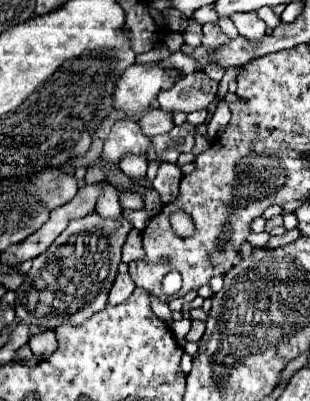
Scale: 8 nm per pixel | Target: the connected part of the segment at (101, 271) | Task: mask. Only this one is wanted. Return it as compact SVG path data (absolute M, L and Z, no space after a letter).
M90 212L80 220L70 220L68 228L52 246L32 260L26 280L16 288L16 316L42 330L54 330L60 324L82 324L92 314L104 310L108 292L118 274L122 246L132 230L132 222L120 216L120 222Z

